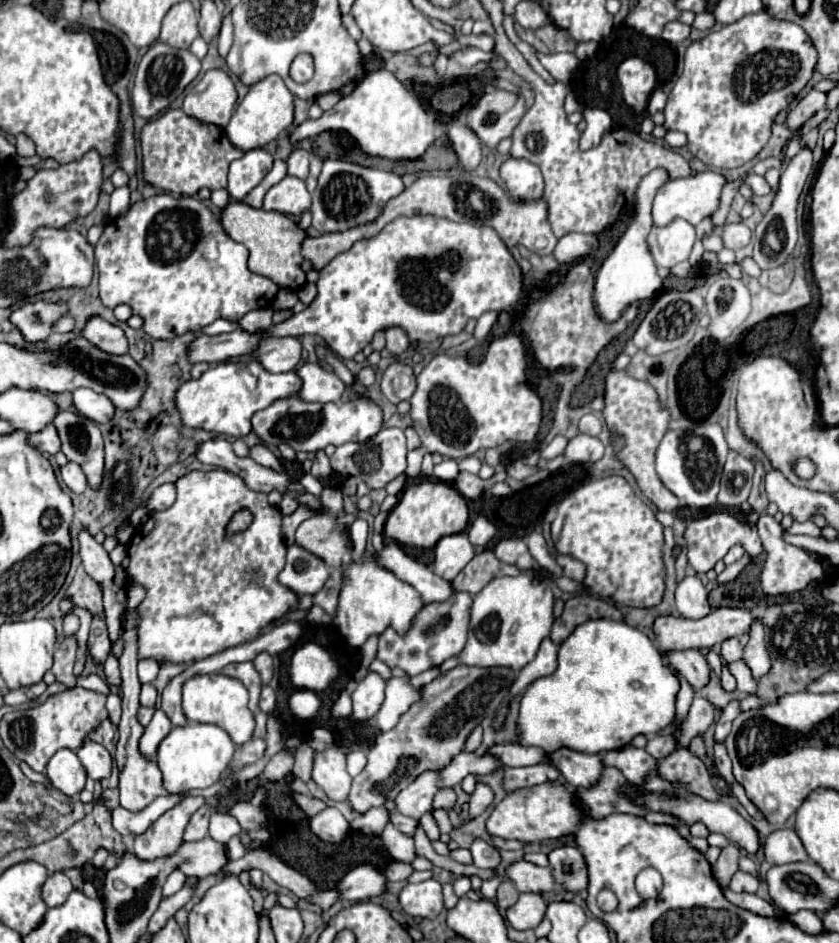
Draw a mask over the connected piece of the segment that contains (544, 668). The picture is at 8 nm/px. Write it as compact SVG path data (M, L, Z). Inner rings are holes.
M545 637L541 647L539 647L537 657L521 669L517 681L513 683L511 695L523 693L535 679L551 675L555 669L557 669L557 645L549 637Z

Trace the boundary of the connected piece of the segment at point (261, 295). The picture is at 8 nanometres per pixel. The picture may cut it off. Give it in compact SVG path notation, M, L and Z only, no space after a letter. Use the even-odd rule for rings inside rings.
M159 193L159 195L149 197L149 199L141 199L141 201L133 203L125 215L119 215L105 225L105 231L99 239L99 243L95 245L95 261L97 261L97 269L99 269L99 297L101 297L103 305L111 307L111 309L121 305L121 303L129 305L133 315L139 315L143 319L143 331L153 339L175 339L175 337L185 335L189 331L201 331L203 327L211 325L219 317L229 319L229 321L239 321L245 313L249 313L253 309L271 307L271 303L273 303L273 299L279 291L279 287L271 279L247 269L247 249L245 249L245 245L233 241L227 235L227 231L223 229L221 219L201 199L195 199L195 197L173 197L169 193Z

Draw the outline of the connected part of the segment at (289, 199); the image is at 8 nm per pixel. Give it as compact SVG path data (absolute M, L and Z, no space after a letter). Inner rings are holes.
M291 175L273 185L267 191L263 203L265 211L279 211L285 215L299 215L309 207L311 207L311 195L305 187L305 181Z

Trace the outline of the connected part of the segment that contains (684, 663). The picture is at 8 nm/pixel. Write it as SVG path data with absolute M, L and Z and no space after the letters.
M681 649L681 651L667 651L665 661L671 669L683 675L691 687L701 689L709 681L709 665L701 651L697 649Z

